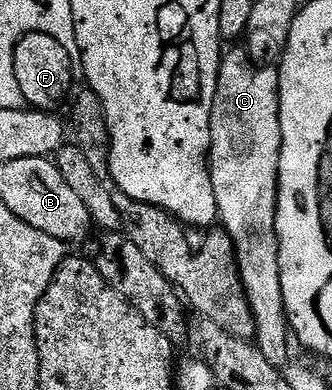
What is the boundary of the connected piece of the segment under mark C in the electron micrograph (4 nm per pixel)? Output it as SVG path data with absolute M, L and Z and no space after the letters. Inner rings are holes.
M244 48L227 52L220 60L217 93L214 94L213 113L210 115L211 150L209 166L213 193L217 197L217 209L222 230L235 243L235 256L239 275L247 289L247 299L255 312L255 344L273 366L288 366L287 339L289 324L283 310L281 277L279 276L279 238L275 232L275 214L279 204L279 154L281 137L281 109L279 108L279 72L272 67L255 67L256 60Z

